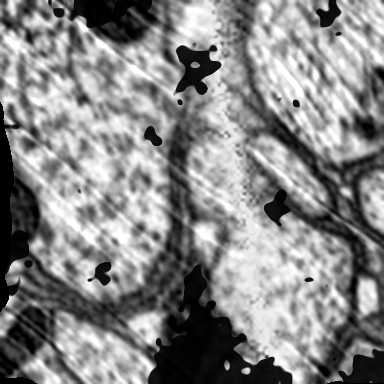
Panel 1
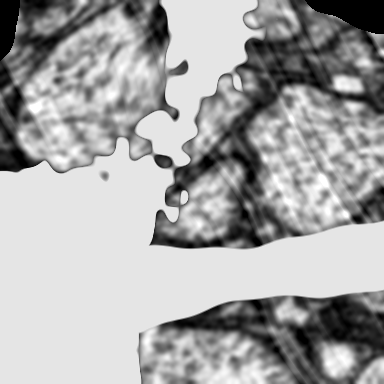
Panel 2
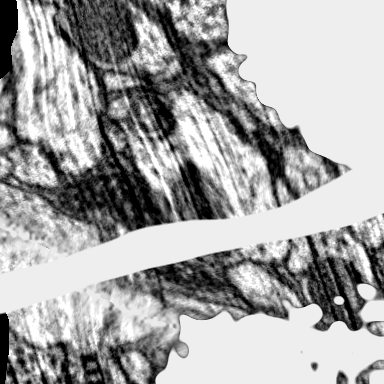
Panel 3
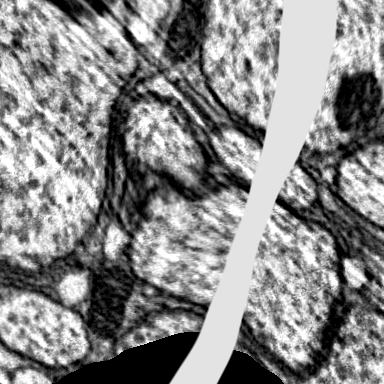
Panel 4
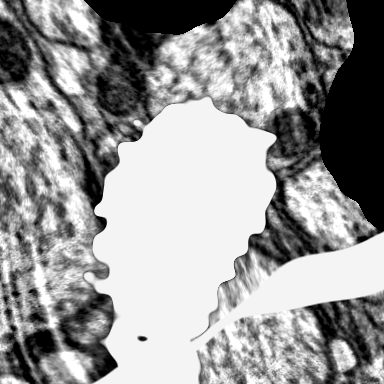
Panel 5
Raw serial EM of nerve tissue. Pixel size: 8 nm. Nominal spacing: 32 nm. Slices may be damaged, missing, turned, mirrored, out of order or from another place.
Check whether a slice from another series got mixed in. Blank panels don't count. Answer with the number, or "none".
3

